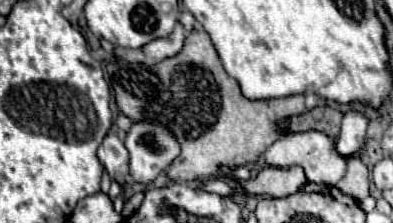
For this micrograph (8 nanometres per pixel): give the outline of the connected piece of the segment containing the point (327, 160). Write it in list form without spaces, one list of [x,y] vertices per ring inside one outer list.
[[[311,130],[311,132],[287,132],[279,140],[275,140],[267,152],[265,160],[269,166],[275,168],[291,168],[291,166],[301,166],[305,170],[307,182],[315,184],[329,184],[335,186],[343,174],[345,174],[345,158],[341,158],[333,146],[333,138],[325,136],[323,132]]]

